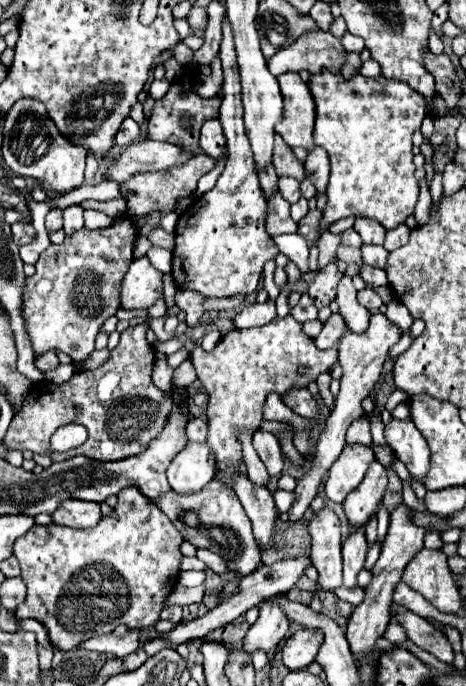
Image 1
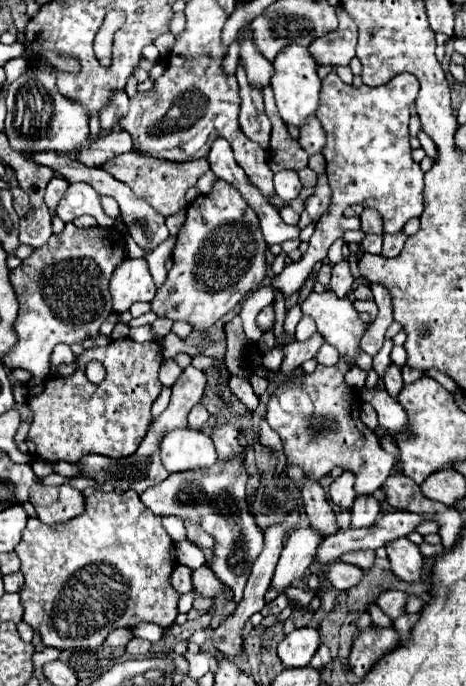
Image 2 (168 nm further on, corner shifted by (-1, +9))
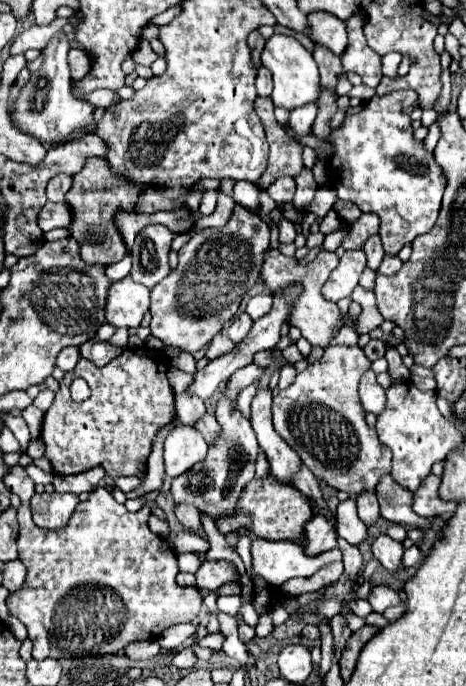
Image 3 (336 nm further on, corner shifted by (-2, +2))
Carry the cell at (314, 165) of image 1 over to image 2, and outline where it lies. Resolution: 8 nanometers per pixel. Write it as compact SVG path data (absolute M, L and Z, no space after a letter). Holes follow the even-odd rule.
M309 115L309 119L299 127L299 143L307 153L319 153L325 145L325 131L315 115Z

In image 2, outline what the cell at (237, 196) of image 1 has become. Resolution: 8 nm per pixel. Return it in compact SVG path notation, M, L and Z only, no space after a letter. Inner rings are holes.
M217 179L213 191L199 195L187 209L187 221L177 235L173 251L173 269L151 301L153 313L171 321L187 321L193 329L207 331L259 287L265 277L265 251L267 245L257 215L235 187Z

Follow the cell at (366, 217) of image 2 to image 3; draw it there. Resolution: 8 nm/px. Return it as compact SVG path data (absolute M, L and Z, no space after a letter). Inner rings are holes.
M362 214L354 224L350 224L350 234L344 238L342 248L354 250L360 248L370 236L378 234L380 218L376 214Z

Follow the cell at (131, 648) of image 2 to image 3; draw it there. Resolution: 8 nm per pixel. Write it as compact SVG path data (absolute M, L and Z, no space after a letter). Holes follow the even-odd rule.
M152 640L152 642L132 642L132 644L128 644L124 648L124 652L126 652L126 656L130 660L138 662L138 660L150 660L150 658L154 658L160 652L160 646L158 646L156 640Z

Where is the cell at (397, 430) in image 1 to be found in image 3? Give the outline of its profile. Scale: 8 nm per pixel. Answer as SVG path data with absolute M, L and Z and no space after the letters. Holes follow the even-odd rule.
M368 370L360 380L360 402L366 412L382 414L382 408L386 406L386 390L376 382L376 374Z

